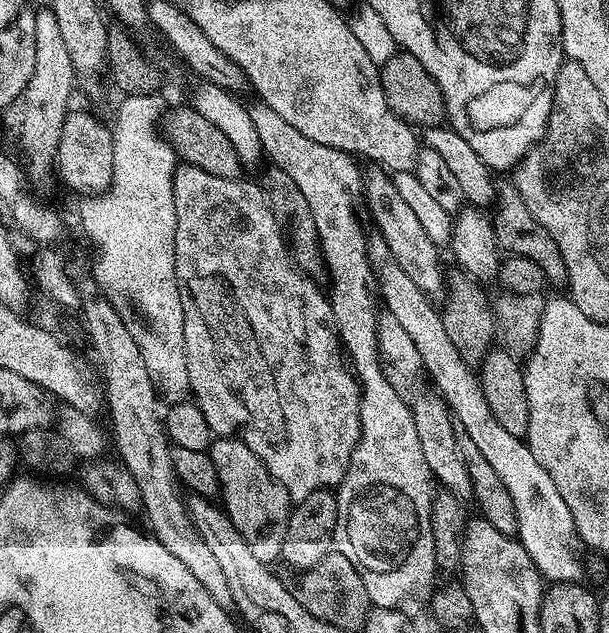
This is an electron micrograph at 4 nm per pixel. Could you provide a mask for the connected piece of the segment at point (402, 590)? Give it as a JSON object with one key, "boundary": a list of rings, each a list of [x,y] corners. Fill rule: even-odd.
{"boundary":[[[254,101],[248,107],[252,117],[252,126],[260,133],[260,145],[265,158],[273,166],[279,167],[296,185],[300,185],[300,193],[308,205],[312,205],[312,218],[316,221],[316,233],[322,246],[322,262],[325,270],[330,271],[330,291],[328,287],[328,302],[330,305],[329,318],[336,328],[341,350],[352,368],[355,379],[358,380],[358,396],[360,396],[360,429],[358,443],[346,466],[346,472],[341,483],[336,488],[338,497],[338,516],[334,530],[333,546],[356,569],[360,581],[366,590],[366,598],[375,608],[401,608],[405,599],[413,595],[431,594],[435,586],[436,553],[432,541],[432,525],[430,524],[430,501],[432,498],[432,476],[424,461],[424,453],[420,449],[420,436],[416,434],[416,421],[411,404],[388,385],[388,377],[384,377],[382,366],[378,363],[378,316],[380,303],[372,286],[370,258],[366,252],[368,242],[367,232],[362,232],[362,223],[354,212],[354,202],[359,202],[363,194],[360,167],[356,164],[355,156],[347,151],[332,149],[328,145],[320,145],[304,137],[300,129],[292,129],[276,109],[268,109],[261,101]]]}

